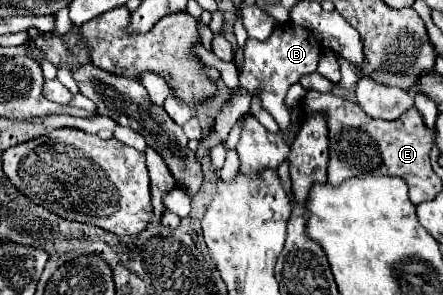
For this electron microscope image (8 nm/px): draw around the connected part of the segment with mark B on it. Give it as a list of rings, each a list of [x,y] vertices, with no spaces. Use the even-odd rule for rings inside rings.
[[[291,22],[285,26],[277,26],[275,32],[263,42],[259,42],[255,38],[247,38],[247,42],[245,42],[245,48],[243,48],[245,60],[243,60],[243,68],[239,72],[239,84],[251,96],[259,98],[261,106],[275,118],[275,122],[279,124],[283,134],[289,134],[293,128],[291,114],[289,114],[287,106],[283,104],[283,98],[291,84],[299,82],[303,76],[317,70],[319,54],[321,54],[321,44],[315,40],[315,36],[309,30],[295,26]]]

